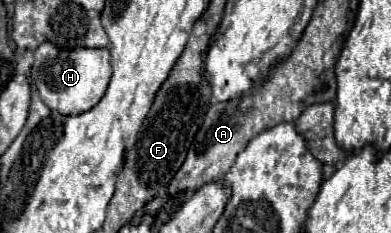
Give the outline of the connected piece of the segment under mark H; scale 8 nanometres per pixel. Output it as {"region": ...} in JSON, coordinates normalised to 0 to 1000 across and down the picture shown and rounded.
{"region":[[[107,185],[87,219],[82,339],[107,408],[107,433],[153,494],[205,494],[230,476],[271,399],[281,348],[281,219],[276,210],[189,210],[153,219],[128,185]]]}

